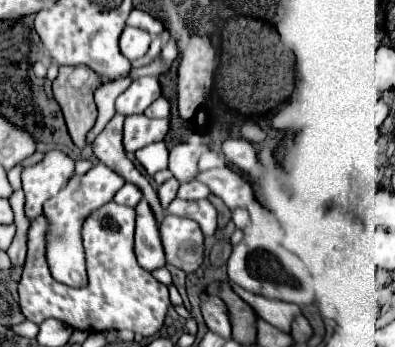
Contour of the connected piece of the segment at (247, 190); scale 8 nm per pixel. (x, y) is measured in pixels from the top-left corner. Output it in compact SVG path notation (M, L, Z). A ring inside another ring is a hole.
M222 165L222 167L214 167L208 171L200 171L196 177L196 181L204 183L210 187L210 191L220 197L230 209L236 207L248 207L254 199L252 187L246 179L242 179L238 173L234 173L230 167Z

